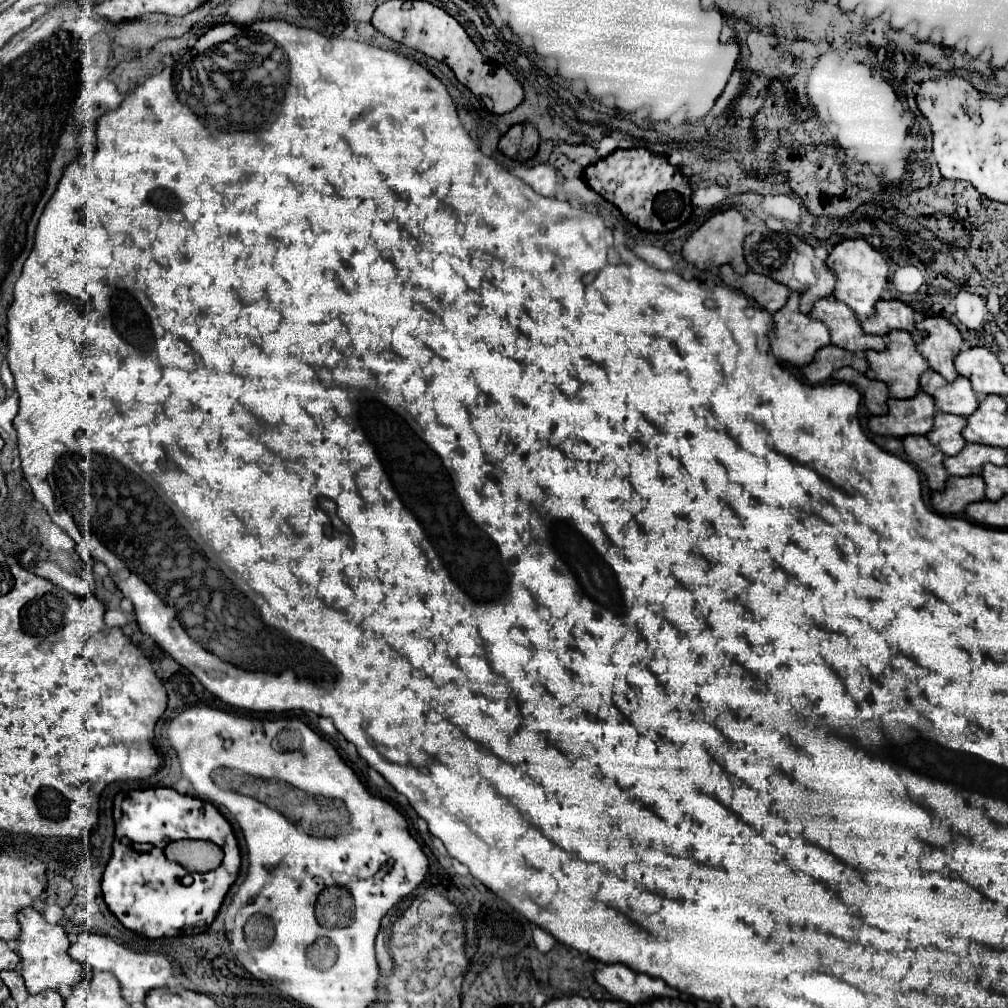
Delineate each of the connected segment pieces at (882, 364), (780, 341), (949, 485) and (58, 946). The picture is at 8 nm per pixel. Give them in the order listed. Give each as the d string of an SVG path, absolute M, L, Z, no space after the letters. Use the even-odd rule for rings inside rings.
M893 330L887 334L889 338L889 346L881 352L875 350L867 350L865 358L869 360L869 370L865 372L869 378L873 380L881 380L887 384L889 394L893 398L911 398L913 394L919 392L919 376L929 368L927 360L917 352L913 338L903 332L903 330Z
M791 292L787 304L773 314L773 330L769 332L769 340L771 340L771 352L777 360L789 362L793 366L805 366L813 360L819 348L829 344L829 332L819 320L813 320L797 312L797 304L799 304L799 294Z
M949 476L941 492L931 494L931 504L941 514L963 514L965 506L985 498L981 476Z
M31 906L21 908L17 912L17 920L21 924L21 934L17 938L17 954L21 958L19 972L23 974L25 986L31 994L43 992L45 988L59 990L61 984L67 984L71 988L73 984L77 984L77 980L81 980L81 976L85 976L83 966L67 954L71 942L69 942L65 930L59 924L49 924L43 918L43 914L39 914Z

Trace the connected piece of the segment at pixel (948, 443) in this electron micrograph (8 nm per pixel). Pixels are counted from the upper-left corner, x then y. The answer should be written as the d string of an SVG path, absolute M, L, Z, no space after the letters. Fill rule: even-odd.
M937 412L933 416L933 428L927 434L927 440L937 446L945 456L953 456L961 452L961 446L965 446L965 440L961 436L961 428L965 426L963 416Z

